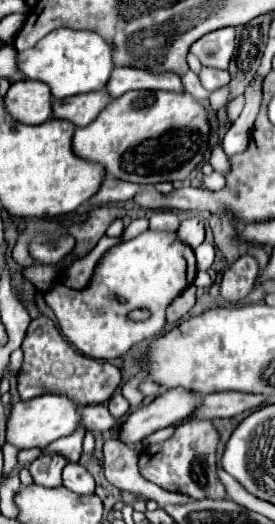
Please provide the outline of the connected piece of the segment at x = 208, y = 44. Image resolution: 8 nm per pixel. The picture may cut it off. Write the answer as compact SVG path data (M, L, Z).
M225 27L213 33L207 33L191 45L191 53L199 57L201 65L227 69L229 59L235 51L235 29Z

